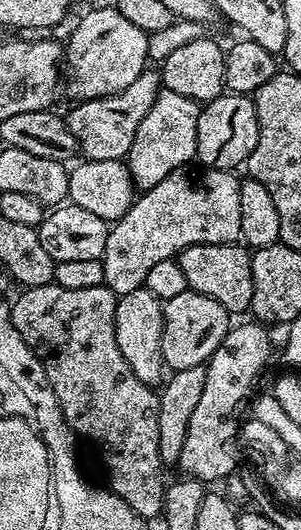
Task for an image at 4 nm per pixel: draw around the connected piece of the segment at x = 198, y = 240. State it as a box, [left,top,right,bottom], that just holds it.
[102,166,241,297]

